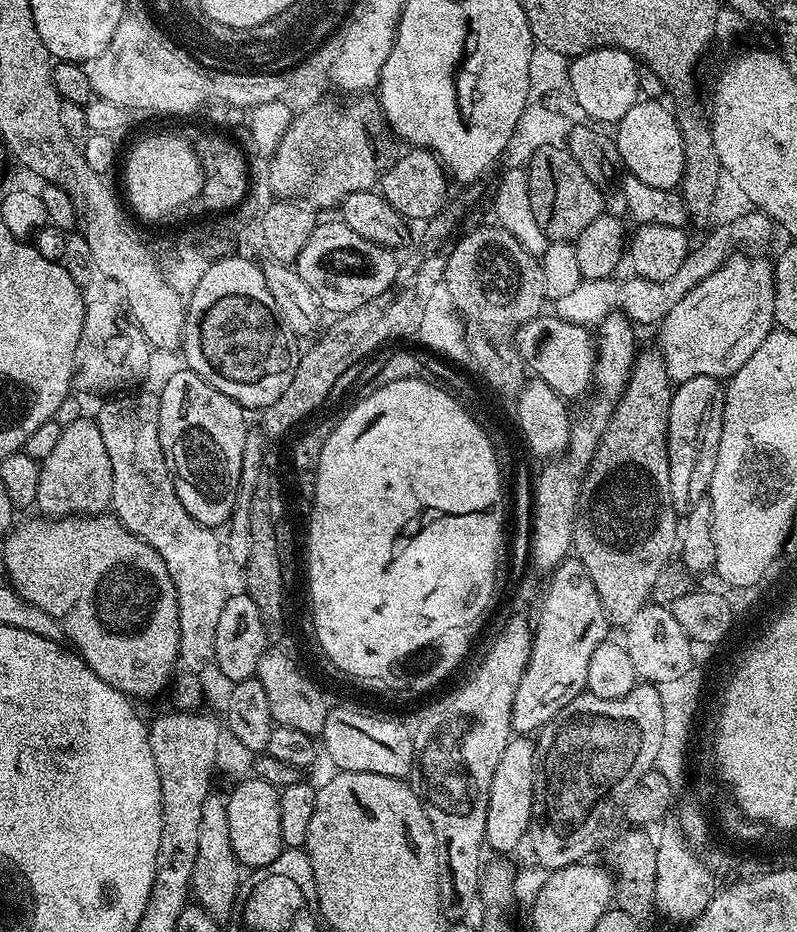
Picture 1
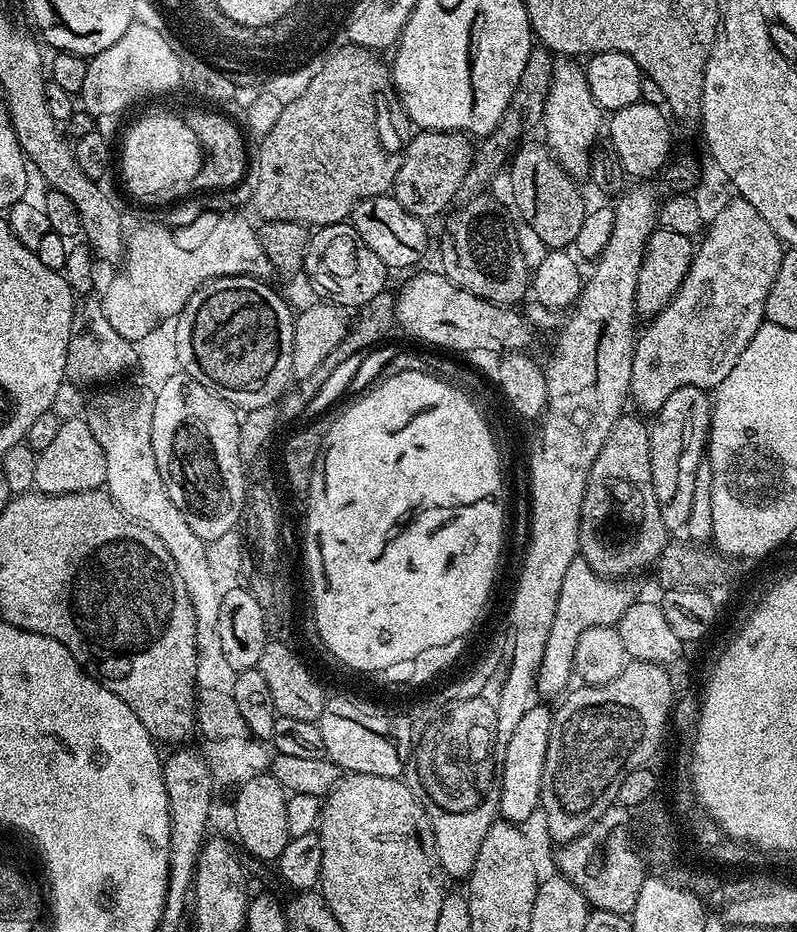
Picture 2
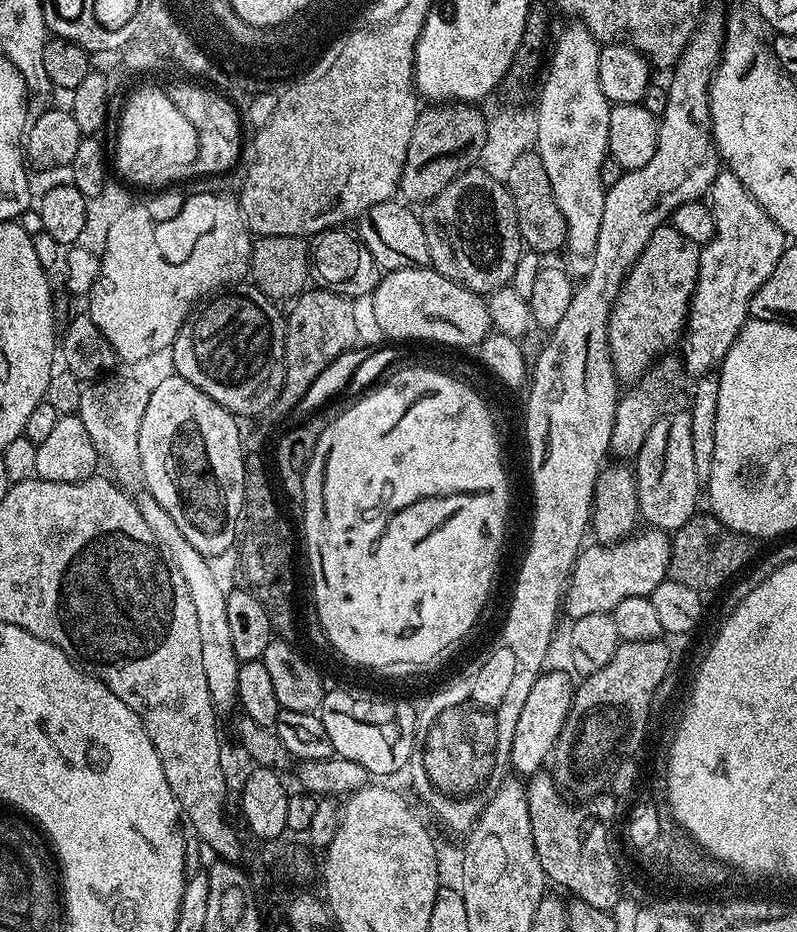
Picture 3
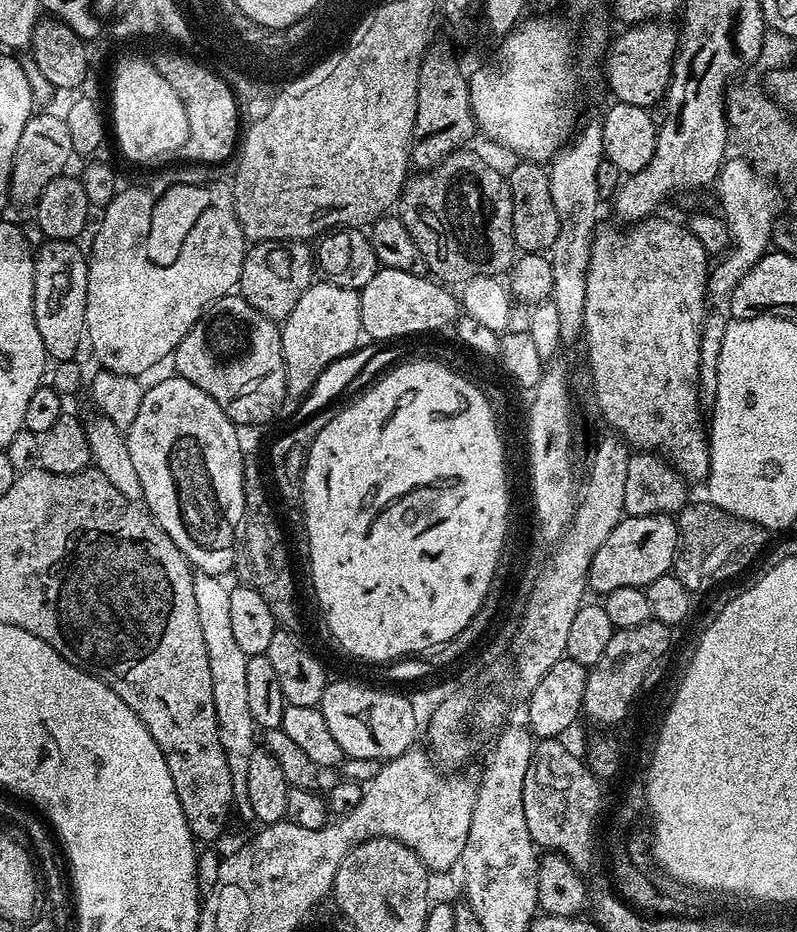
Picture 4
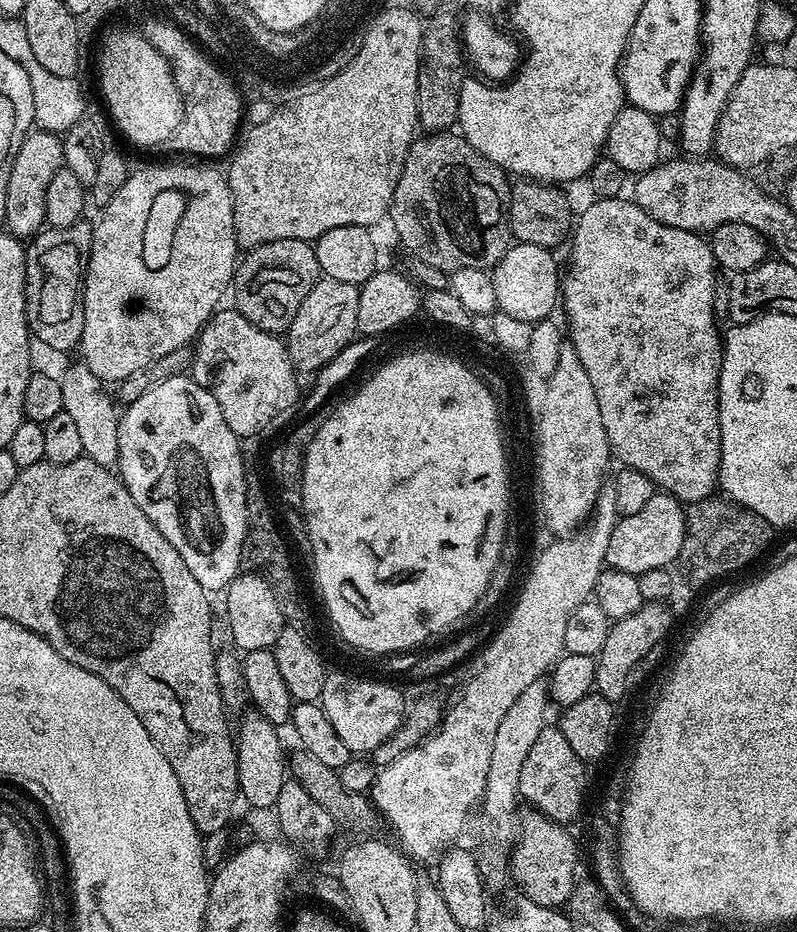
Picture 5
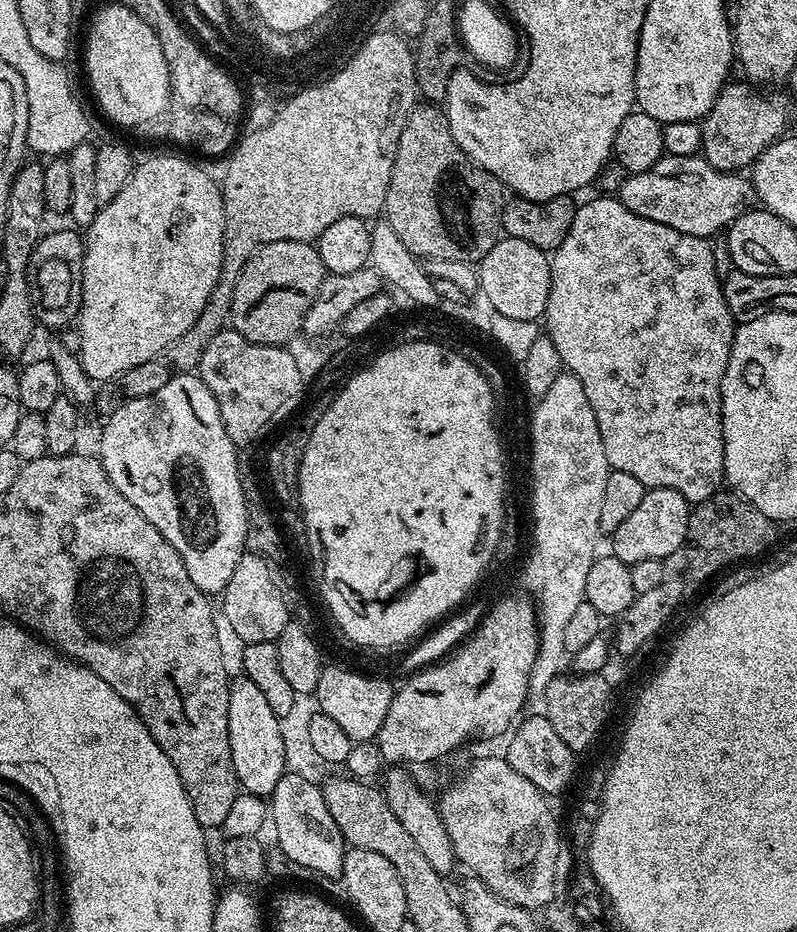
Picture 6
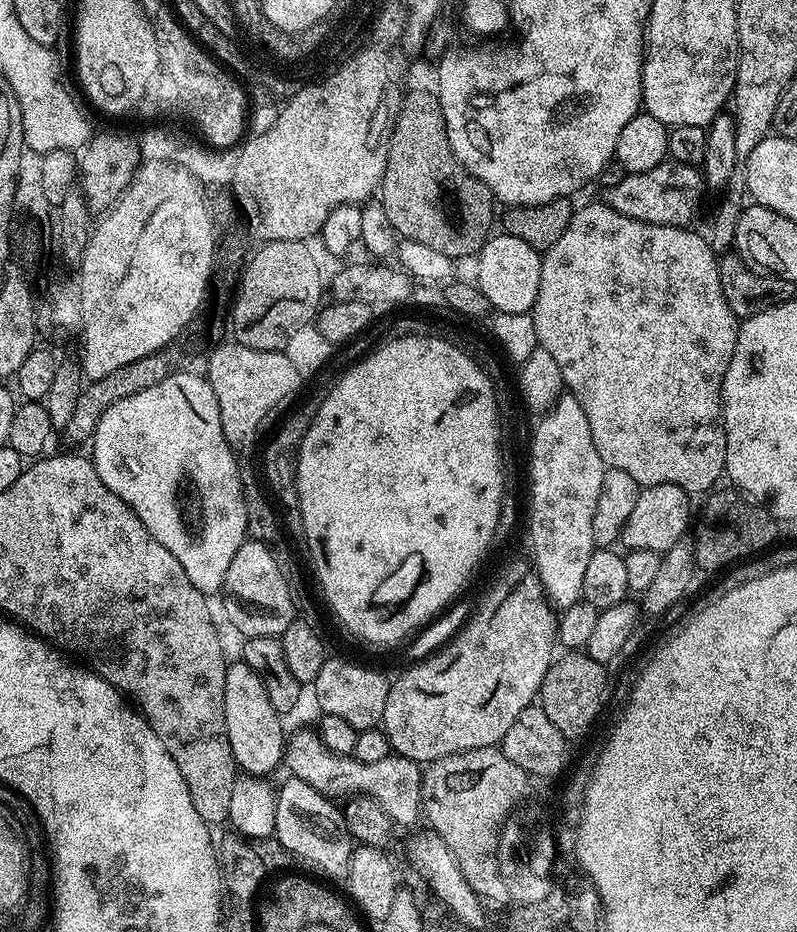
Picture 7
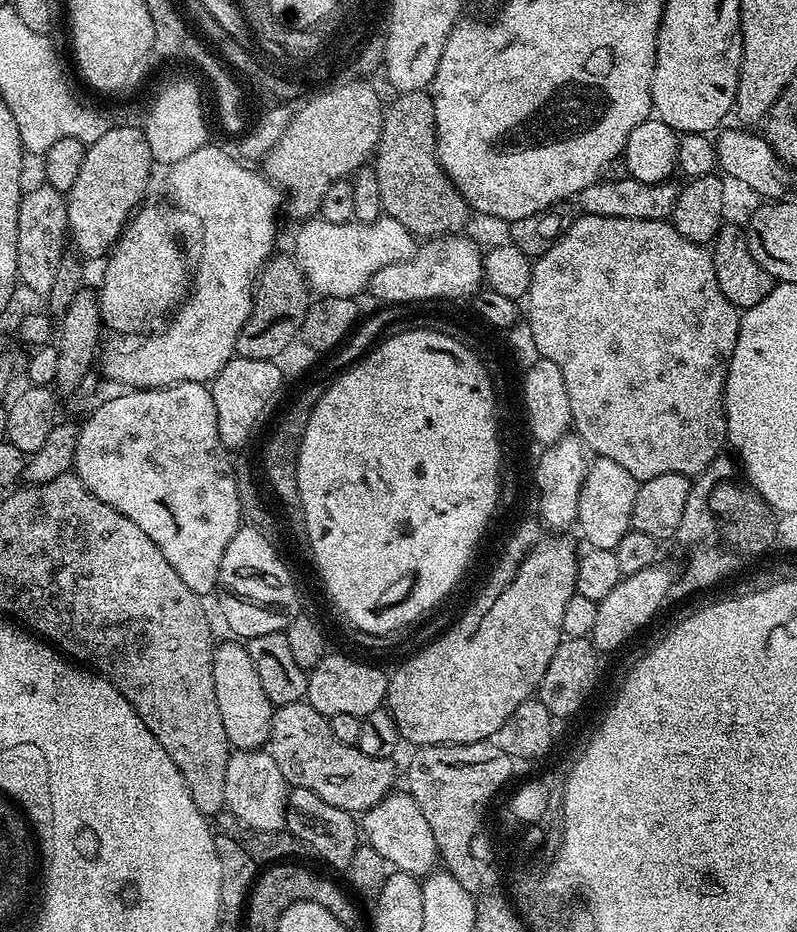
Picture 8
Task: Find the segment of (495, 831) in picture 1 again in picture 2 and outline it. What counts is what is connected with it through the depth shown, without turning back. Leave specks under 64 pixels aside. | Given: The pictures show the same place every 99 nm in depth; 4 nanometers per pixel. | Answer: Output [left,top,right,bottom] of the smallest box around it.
[500,702,553,825]

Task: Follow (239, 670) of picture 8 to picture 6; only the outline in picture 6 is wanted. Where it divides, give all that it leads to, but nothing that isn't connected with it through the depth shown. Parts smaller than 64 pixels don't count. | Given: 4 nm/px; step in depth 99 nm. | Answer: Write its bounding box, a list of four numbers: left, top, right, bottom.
[228,674,286,797]

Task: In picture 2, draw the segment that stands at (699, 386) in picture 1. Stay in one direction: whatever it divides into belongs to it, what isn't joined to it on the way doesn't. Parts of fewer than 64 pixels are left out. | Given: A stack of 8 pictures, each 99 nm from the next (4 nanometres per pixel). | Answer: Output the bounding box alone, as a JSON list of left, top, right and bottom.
[650,386,712,530]

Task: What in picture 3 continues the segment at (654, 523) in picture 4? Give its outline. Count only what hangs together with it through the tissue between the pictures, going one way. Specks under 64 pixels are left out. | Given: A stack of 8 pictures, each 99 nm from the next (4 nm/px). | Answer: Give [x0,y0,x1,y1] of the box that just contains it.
[562,527,672,620]

